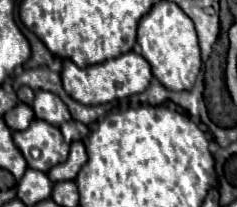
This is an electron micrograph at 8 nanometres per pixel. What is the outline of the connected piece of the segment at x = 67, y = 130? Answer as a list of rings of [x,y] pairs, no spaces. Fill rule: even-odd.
[[[73,119],[63,123],[60,126],[60,131],[67,143],[83,140],[90,133],[89,128],[86,125]]]

